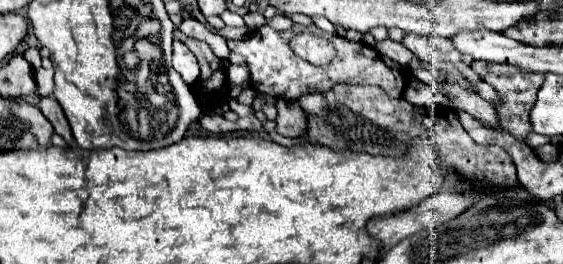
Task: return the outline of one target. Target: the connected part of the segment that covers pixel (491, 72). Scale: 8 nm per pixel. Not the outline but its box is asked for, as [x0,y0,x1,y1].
[474,62,544,142]

